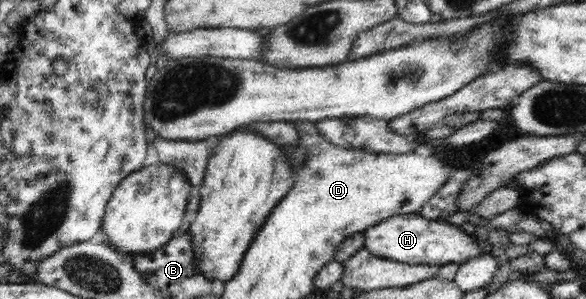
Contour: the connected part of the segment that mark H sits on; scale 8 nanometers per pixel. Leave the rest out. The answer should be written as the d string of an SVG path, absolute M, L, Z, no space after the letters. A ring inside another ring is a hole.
M418 213L390 216L364 231L364 248L381 258L411 265L435 265L439 268L447 264L461 265L482 256L484 251L476 239L446 221L423 218Z

